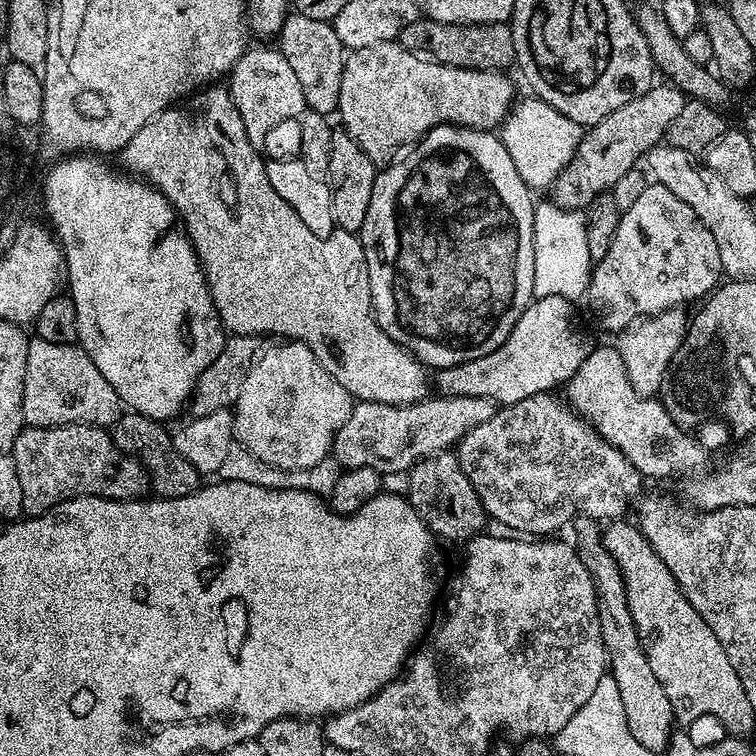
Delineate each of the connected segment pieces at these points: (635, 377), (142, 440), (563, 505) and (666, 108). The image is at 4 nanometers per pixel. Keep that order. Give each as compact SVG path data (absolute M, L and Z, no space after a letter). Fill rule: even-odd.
M683 307L671 308L660 312L657 316L635 321L630 327L619 333L617 340L620 341L615 341L614 347L620 353L622 366L638 395L652 398L664 388L668 366L681 351L680 332L682 336L690 323L689 313L684 312L687 311Z
M128 410L111 425L112 444L118 446L118 450L122 450L127 456L132 456L144 468L148 473L151 491L157 497L166 500L186 498L186 494L194 494L202 487L202 474L174 450L172 432L164 428L167 427L161 421Z
M546 391L534 397L528 397L517 404L501 407L494 414L494 418L490 418L490 422L482 422L482 426L474 426L474 430L465 434L459 444L455 445L454 453L456 458L461 464L462 470L465 471L466 478L470 480L471 486L477 492L477 496L481 500L481 505L484 507L487 515L491 517L492 520L496 519L498 523L505 524L508 528L513 528L513 530L508 529L513 533L527 534L532 538L548 538L553 534L559 533L556 531L558 531L563 524L570 523L575 516L589 516L589 518L592 519L589 521L592 522L602 522L598 520L612 522L617 518L623 517L625 515L624 511L628 508L628 503L630 503L630 508L633 501L641 495L642 489L640 489L640 483L642 483L642 477L640 472L614 445L603 440L603 438L592 429L592 425L589 424L588 421L583 420L561 397L560 400L556 397L556 394L553 394L551 391Z
M660 82L648 88L646 94L634 98L634 102L618 106L614 114L606 114L602 122L591 125L581 138L580 145L574 150L569 164L553 181L550 187L551 203L560 208L584 210L599 195L611 193L614 189L612 187L635 164L641 163L645 153L657 147L667 137L670 122L678 118L684 103L686 97L679 88L674 88L667 82Z

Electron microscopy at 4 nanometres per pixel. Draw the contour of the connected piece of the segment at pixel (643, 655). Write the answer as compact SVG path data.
M598 526L588 527L592 528L575 530L572 546L583 571L588 572L592 578L590 586L595 594L596 613L608 659L608 668L614 682L617 683L630 734L637 739L640 746L646 747L654 754L660 754L667 749L674 730L675 716L670 700L650 667L647 651L633 622L633 615L630 614L625 580L622 578L620 567L605 548L603 529Z

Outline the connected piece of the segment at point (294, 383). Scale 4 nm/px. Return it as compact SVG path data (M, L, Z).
M276 342L273 348L267 348L268 347L265 347L263 351L257 355L256 359L253 360L252 368L245 374L243 382L240 383L240 393L238 394L234 411L232 412L232 430L238 444L246 449L255 459L263 463L268 463L274 468L287 470L289 473L300 471L303 468L312 467L330 456L332 443L338 434L338 430L346 422L346 418L350 418L354 407L354 397L320 365L318 358L304 344L299 342Z

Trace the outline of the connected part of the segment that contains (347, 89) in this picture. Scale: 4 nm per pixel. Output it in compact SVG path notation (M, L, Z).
M396 40L382 41L377 45L347 53L336 112L344 123L341 124L343 131L348 132L350 138L358 142L358 146L362 146L373 164L384 166L397 153L415 145L416 141L439 124L456 124L459 128L499 129L514 103L512 84L504 76L507 75L500 70L483 72L473 68L455 68L449 64L439 64L437 60L430 60L419 52L406 50Z

